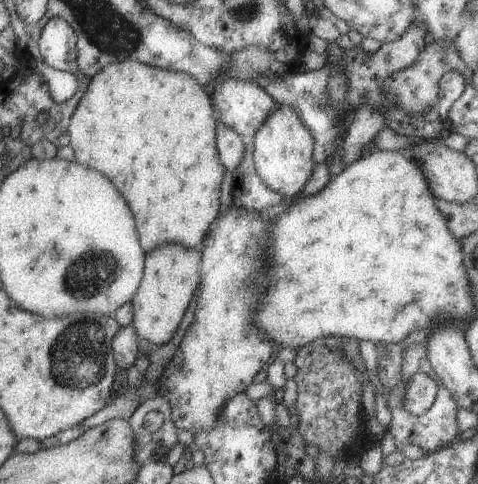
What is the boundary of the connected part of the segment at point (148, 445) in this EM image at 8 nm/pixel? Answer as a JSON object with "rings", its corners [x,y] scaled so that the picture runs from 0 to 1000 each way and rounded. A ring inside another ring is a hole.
{"rings":[[[331,818],[299,831],[268,866],[282,897],[282,948],[293,959],[372,917],[372,884],[349,822]]]}

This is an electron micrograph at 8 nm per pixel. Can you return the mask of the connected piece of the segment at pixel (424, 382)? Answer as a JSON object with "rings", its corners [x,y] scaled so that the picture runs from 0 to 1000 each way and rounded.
{"rings":[[[866,771],[839,822],[843,841],[864,857],[885,857],[904,843],[918,808],[910,781],[891,771]]]}

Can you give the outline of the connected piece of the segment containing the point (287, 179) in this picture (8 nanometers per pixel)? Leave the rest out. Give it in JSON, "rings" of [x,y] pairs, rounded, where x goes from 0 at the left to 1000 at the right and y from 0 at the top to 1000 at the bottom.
{"rings":[[[577,213],[571,229],[556,242],[548,260],[536,271],[531,283],[529,329],[544,368],[569,393],[584,397],[590,405],[619,409],[634,397],[640,376],[649,368],[661,335],[655,324],[659,289],[642,260],[630,250],[630,240],[613,219]]]}

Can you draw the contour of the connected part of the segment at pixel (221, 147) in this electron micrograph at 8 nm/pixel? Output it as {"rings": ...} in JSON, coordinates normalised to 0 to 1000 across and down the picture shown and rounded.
{"rings":[[[454,254],[454,308],[471,349],[492,355],[504,345],[508,318],[515,314],[508,281],[469,254]]]}

